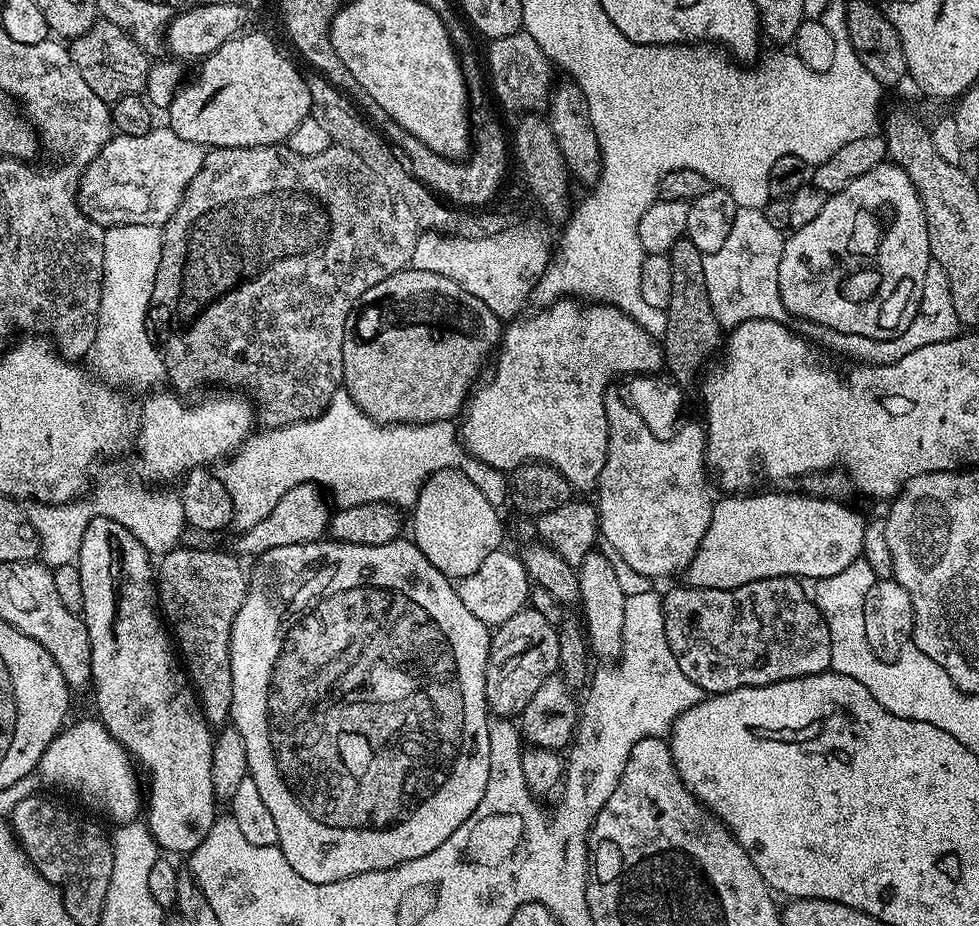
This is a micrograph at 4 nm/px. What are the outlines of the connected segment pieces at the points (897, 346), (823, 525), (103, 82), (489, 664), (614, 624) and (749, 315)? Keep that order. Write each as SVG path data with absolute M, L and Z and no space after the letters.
M934 262L929 263L926 270L926 282L922 286L922 298L910 326L906 326L904 332L897 336L891 336L888 340L875 340L874 338L862 338L858 334L842 334L841 332L828 332L828 344L836 352L845 352L853 356L853 361L865 364L889 364L922 346L930 346L934 342L946 342L961 335L962 325L958 314L954 310L954 302L950 294L950 282L946 278L946 270Z
M768 492L765 496L748 496L752 494L728 494L723 498L717 499L712 505L712 521L706 530L706 534L700 543L700 549L694 554L694 558L689 562L686 569L687 587L690 588L737 588L746 586L746 582L758 582L762 578L778 578L779 576L794 576L803 578L808 582L815 582L822 578L830 578L830 574L838 574L841 570L846 570L850 562L861 559L864 552L864 520L852 508L840 504L839 499L825 498L820 494L807 494L808 496L799 496L798 493L792 492Z
M100 18L86 34L71 41L74 65L98 98L114 102L123 96L143 93L148 87L149 53L135 44L114 22Z
M526 606L514 618L499 625L491 633L492 645L486 662L486 702L489 713L496 718L516 718L534 698L538 686L546 682L560 667L557 625L551 624L538 610Z
M593 550L578 565L576 577L580 587L579 607L582 611L582 623L586 629L588 646L593 657L604 662L615 662L622 650L622 622L626 610L626 589L620 585L620 576L616 573L617 565L607 560L600 550Z
M759 208L739 209L734 218L734 226L730 226L730 235L726 243L714 254L704 257L706 270L706 294L710 294L710 306L714 306L714 314L718 318L721 329L731 330L742 322L751 320L773 320L779 324L789 319L790 313L782 302L782 294L778 290L778 262L782 262L785 233L779 228L770 226Z

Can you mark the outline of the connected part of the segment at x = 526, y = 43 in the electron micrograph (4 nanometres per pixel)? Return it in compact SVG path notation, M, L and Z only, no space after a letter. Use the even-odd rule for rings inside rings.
M521 30L492 40L489 45L488 54L486 50L486 72L495 99L500 99L508 108L520 107L520 112L524 114L543 109L554 87L554 68L538 42L534 42L528 32Z

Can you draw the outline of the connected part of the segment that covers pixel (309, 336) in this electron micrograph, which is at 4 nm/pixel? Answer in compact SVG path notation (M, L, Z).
M271 144L270 146L250 146L249 148L213 148L207 153L202 162L202 170L198 170L198 174L194 174L194 178L190 182L190 186L184 192L184 200L178 206L178 210L174 210L174 214L162 226L164 233L164 241L162 242L162 262L158 262L158 278L154 278L154 290L150 298L150 306L148 307L148 318L150 321L151 331L154 333L154 343L160 350L160 357L164 360L164 375L167 383L171 385L177 393L192 392L195 388L204 388L207 384L221 384L221 389L235 390L237 393L243 394L252 401L254 405L255 415L258 417L265 429L281 428L282 426L290 426L297 424L303 420L314 418L319 412L324 412L326 406L330 402L330 398L337 392L344 382L344 367L342 366L342 342L344 341L344 331L346 330L346 318L350 314L350 310L362 298L362 294L366 294L366 290L370 290L370 286L378 286L378 282L382 282L386 278L390 278L390 274L398 274L403 268L409 267L412 263L412 255L414 254L414 246L418 229L414 222L414 214L410 214L406 202L397 200L392 189L388 187L388 183L380 177L374 170L370 170L370 166L366 166L366 162L362 162L362 158L358 158L358 154L354 154L354 150L349 148L341 148L333 146L322 150L322 154L294 154L294 150L290 150L284 144Z

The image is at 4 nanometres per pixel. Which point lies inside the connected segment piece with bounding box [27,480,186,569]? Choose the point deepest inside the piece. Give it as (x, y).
(158, 524)

